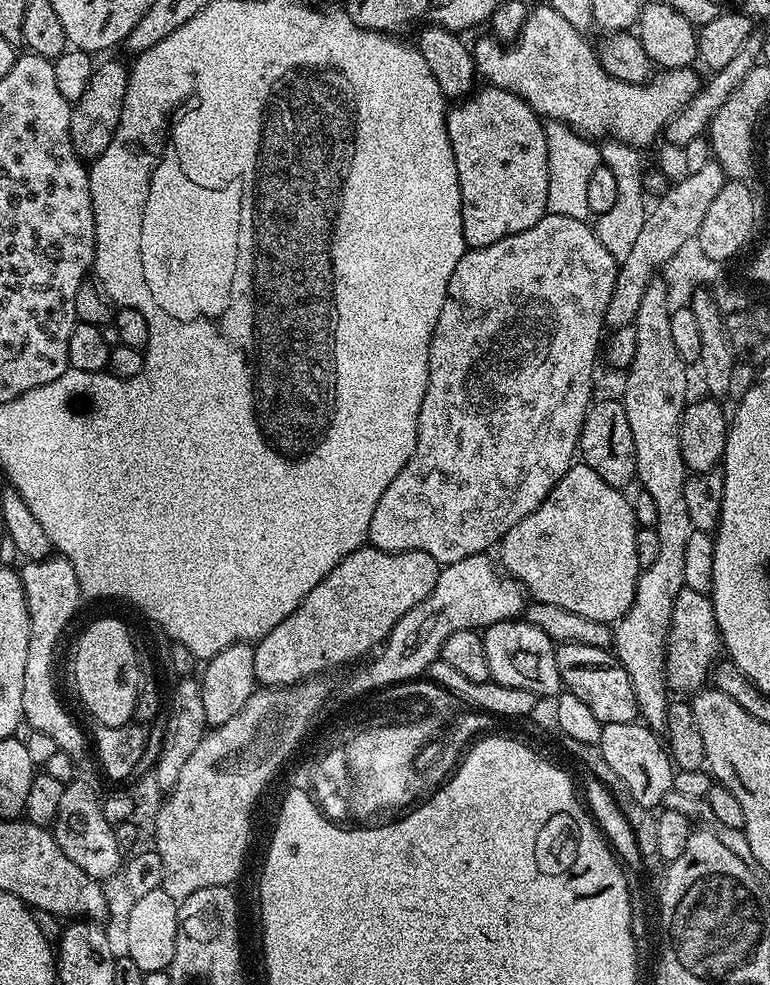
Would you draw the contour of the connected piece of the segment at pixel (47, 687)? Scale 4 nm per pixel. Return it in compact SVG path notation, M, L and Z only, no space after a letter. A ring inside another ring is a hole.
M59 554L47 556L44 560L29 560L19 569L20 580L24 584L26 606L30 614L30 646L26 650L26 682L22 682L22 710L24 711L23 723L33 732L47 734L54 738L54 746L58 752L65 752L74 758L80 758L84 752L84 732L80 724L68 713L66 705L60 701L56 693L56 643L60 635L68 628L76 607L82 603L78 576L74 574L74 566L70 566L67 558Z

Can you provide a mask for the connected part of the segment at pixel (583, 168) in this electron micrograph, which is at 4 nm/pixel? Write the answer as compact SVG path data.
M547 121L544 133L547 144L547 168L550 174L550 183L547 186L547 213L552 216L587 219L591 215L587 205L587 183L590 182L590 174L602 162L599 147L560 121Z

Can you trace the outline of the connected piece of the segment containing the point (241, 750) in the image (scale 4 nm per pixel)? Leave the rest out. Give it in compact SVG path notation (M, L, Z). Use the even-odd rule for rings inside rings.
M324 678L301 680L295 686L283 688L261 687L230 718L230 722L215 725L205 732L198 750L190 754L178 782L167 793L164 805L156 812L155 852L161 856L164 867L163 887L170 898L178 902L186 899L194 890L206 886L232 886L244 872L244 859L248 856L248 839L252 836L252 811L256 808L256 799L264 792L275 772L281 771L289 763L299 744L297 736L304 731L309 718L314 718L328 700L328 684Z

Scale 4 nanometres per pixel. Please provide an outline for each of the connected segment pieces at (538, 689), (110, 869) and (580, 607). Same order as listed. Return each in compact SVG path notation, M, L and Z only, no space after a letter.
M515 618L499 621L485 627L482 632L486 646L486 662L490 662L492 680L502 686L530 690L537 698L555 697L562 685L556 661L557 645L540 628Z
M77 778L64 785L62 802L58 802L56 821L51 826L51 834L62 846L62 854L74 862L74 866L86 870L90 878L105 882L117 875L122 868L122 851L116 837L116 829L104 813L101 797L83 778Z
M582 462L573 463L567 474L550 490L548 497L500 539L499 567L523 585L533 601L562 606L562 610L582 614L582 618L594 618L594 622L615 625L630 610L642 571L638 550L634 550L638 527L636 515L632 500L624 495L621 489L602 482L590 466Z

